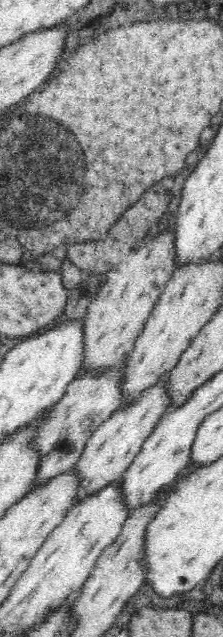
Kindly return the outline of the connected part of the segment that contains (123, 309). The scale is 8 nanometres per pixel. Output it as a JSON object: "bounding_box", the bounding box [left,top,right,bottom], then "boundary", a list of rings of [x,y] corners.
{"bounding_box":[81,228,177,371],"boundary":[[[167,228],[167,230],[163,230],[159,236],[155,236],[149,242],[142,242],[141,240],[141,244],[138,244],[111,267],[107,278],[100,285],[100,290],[87,307],[85,322],[86,352],[81,370],[87,371],[92,368],[115,366],[123,358],[127,357],[137,337],[143,332],[147,318],[153,312],[163,289],[177,267],[175,266],[175,258],[177,256],[177,230],[173,232],[173,230]]]}

